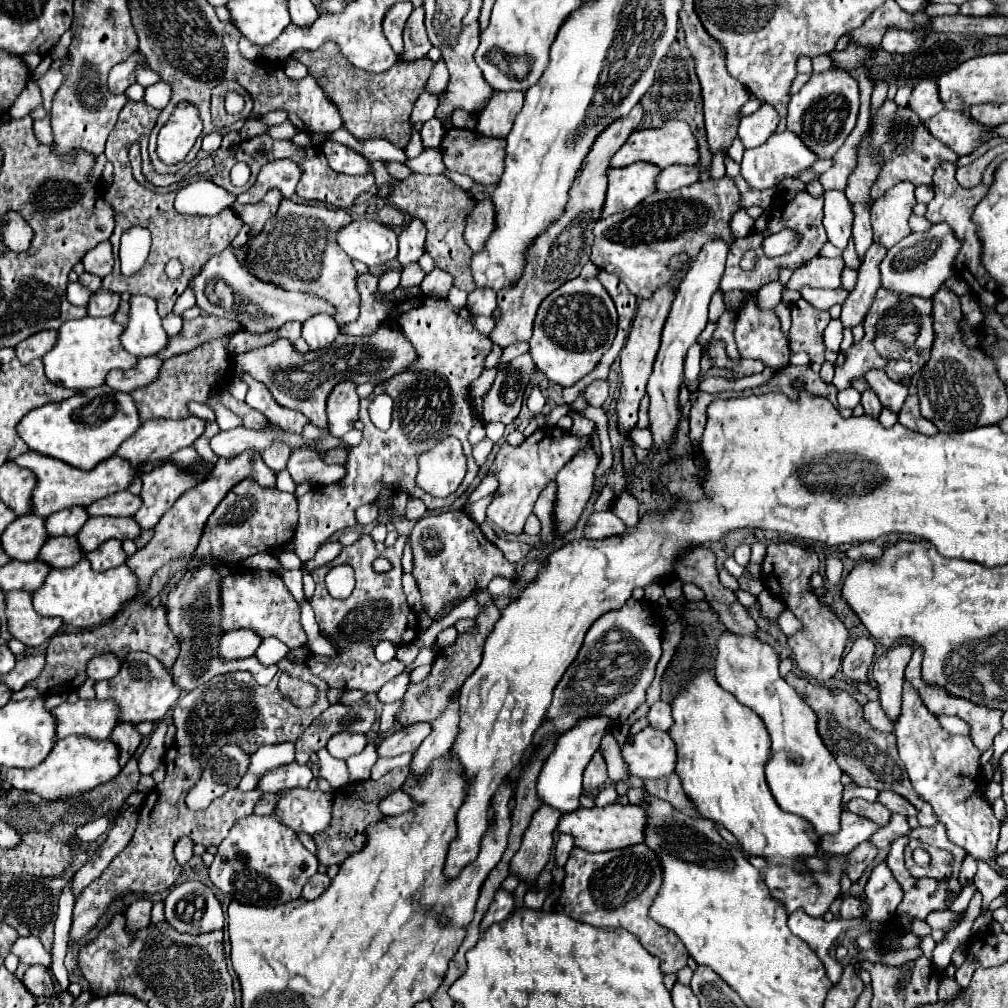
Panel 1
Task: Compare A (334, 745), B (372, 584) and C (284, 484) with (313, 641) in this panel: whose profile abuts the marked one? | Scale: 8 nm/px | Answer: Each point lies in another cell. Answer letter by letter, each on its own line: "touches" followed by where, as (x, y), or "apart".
A: apart
B: touches (316, 620)
C: apart

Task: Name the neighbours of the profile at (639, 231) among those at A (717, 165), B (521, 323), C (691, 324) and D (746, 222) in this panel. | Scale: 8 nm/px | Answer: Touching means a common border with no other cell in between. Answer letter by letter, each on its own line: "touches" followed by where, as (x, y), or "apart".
A: touches (717, 179)
B: touches (592, 239)
C: touches (708, 241)
D: touches (729, 225)

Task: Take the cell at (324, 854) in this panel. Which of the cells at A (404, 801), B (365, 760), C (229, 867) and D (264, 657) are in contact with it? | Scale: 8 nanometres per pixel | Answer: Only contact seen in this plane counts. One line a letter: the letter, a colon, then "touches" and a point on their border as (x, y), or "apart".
A: touches (383, 799)
B: touches (359, 781)
C: touches (317, 859)
D: apart

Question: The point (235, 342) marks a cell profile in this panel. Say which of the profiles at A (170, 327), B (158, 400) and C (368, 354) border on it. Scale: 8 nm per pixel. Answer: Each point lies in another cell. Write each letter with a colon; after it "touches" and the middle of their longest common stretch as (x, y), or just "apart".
A: apart
B: touches (228, 347)
C: touches (255, 349)

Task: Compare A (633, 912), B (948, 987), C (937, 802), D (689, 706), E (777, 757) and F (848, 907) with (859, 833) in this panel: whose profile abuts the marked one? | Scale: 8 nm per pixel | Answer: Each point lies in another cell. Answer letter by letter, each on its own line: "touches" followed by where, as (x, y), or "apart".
A: apart
B: apart
C: apart
D: touches (818, 844)
E: touches (837, 829)
F: apart

